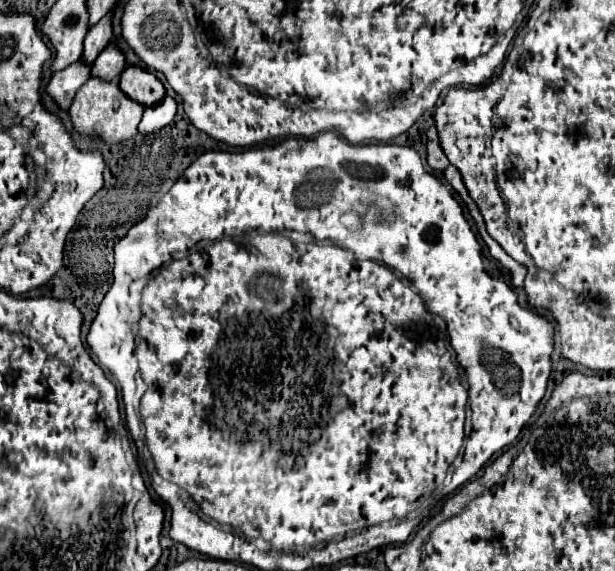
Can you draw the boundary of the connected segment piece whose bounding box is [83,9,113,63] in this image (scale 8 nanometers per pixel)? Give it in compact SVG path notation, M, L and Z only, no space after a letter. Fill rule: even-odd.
M113 9L109 11L109 15L105 15L105 19L101 19L101 23L97 23L97 27L91 27L87 37L85 37L85 43L83 43L83 59L87 63L93 63L95 57L107 47L107 43L111 41L113 37L113 27L111 27L111 21L113 21Z

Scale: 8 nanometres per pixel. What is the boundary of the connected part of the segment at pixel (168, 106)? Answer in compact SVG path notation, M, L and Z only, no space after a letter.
M165 95L159 103L155 103L153 107L145 107L143 119L139 123L139 131L141 133L151 133L157 131L161 127L165 127L169 121L173 121L177 113L177 101L169 95Z

